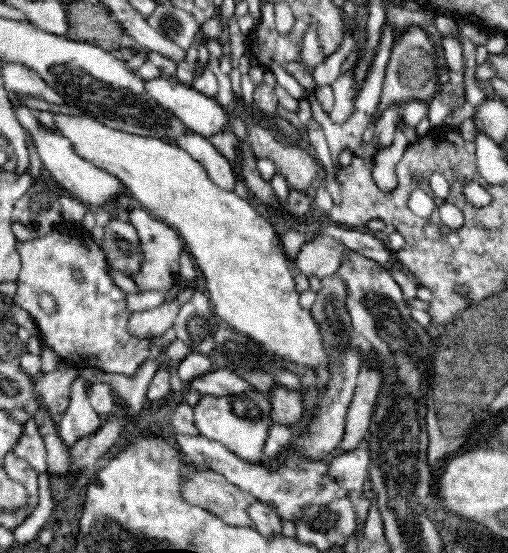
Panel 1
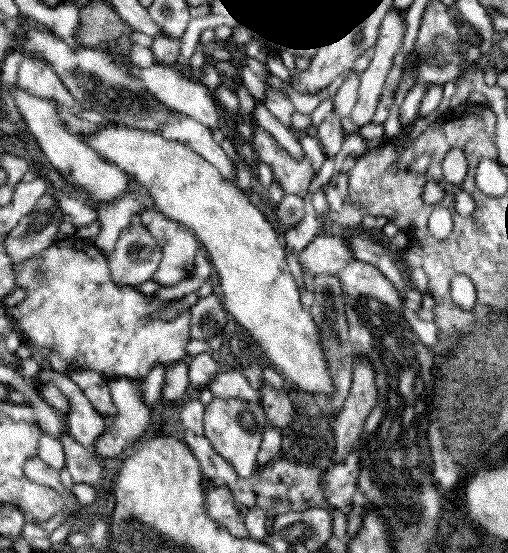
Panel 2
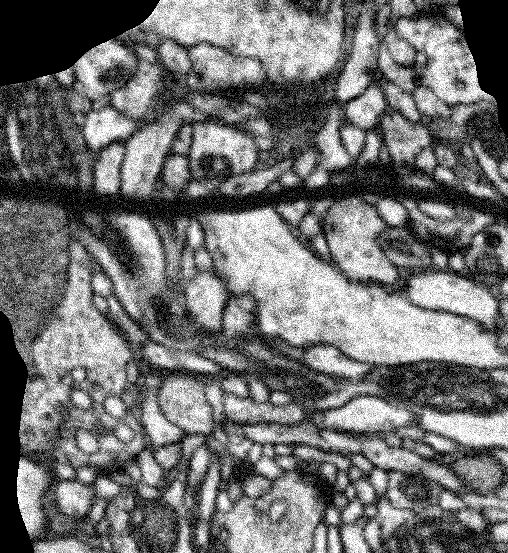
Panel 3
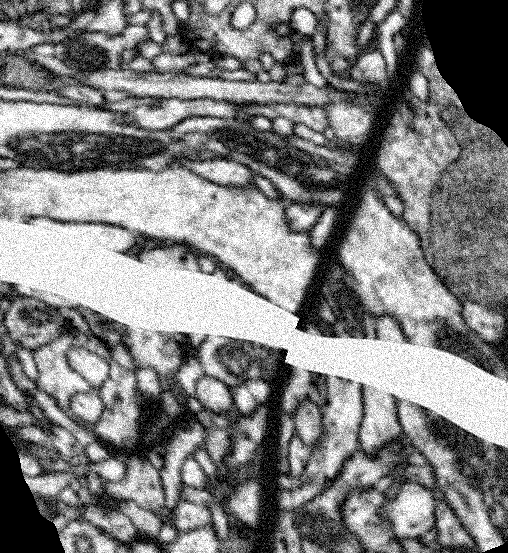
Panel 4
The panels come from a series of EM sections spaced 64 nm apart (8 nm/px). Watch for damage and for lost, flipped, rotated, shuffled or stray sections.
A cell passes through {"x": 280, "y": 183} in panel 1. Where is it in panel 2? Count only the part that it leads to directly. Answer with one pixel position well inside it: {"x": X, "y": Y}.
{"x": 276, "y": 192}

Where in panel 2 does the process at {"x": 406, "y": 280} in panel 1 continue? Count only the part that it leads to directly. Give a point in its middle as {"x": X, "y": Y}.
{"x": 413, "y": 297}

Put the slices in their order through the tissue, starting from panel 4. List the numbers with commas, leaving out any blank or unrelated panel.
4, 3, 1, 2

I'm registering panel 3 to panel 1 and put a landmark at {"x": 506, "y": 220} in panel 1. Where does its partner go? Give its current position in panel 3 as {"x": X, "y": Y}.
{"x": 30, "y": 411}

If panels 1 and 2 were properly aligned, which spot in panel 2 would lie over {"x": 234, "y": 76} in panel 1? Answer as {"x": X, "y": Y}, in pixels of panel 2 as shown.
{"x": 238, "y": 69}

